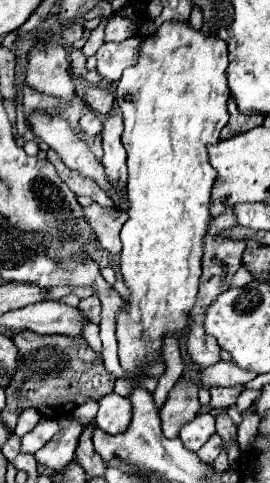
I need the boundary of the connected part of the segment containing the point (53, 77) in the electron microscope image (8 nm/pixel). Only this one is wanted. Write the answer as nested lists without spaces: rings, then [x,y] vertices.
[[[47,42],[29,52],[27,86],[41,94],[55,96],[63,102],[75,98],[75,84],[69,76],[69,62],[63,44]]]

